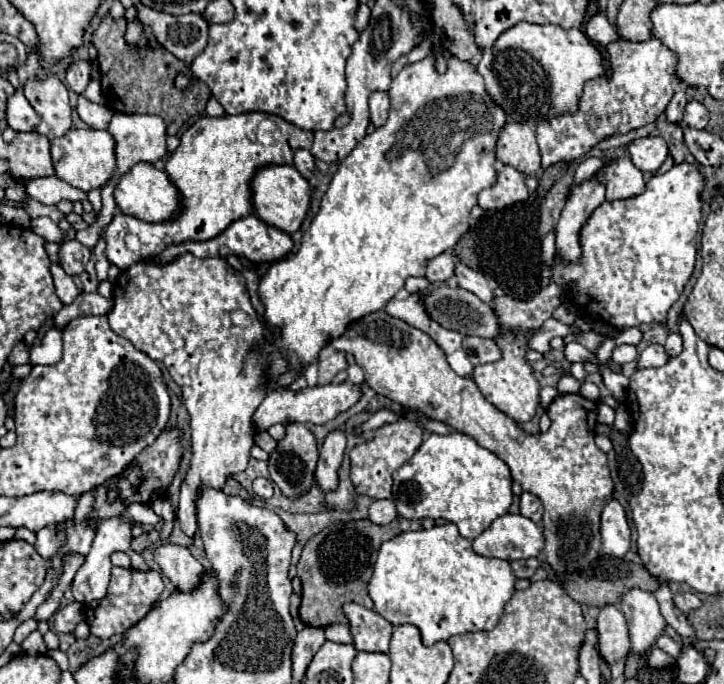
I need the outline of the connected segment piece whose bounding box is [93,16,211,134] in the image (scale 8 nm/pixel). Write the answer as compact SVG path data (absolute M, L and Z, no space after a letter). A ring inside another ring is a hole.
M105 16L101 26L93 34L93 46L99 52L99 68L101 68L101 86L107 106L113 112L125 114L157 114L167 122L167 134L177 134L183 122L195 114L205 112L205 104L209 100L209 88L203 82L197 82L189 90L177 90L173 80L177 72L189 70L185 62L179 62L171 52L159 48L131 48L125 38L125 18L115 22L111 16ZM199 102L199 110L197 110Z

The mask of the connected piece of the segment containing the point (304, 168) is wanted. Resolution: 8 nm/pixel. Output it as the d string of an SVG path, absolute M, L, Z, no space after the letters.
M297 150L295 152L295 168L303 174L303 178L311 178L313 176L313 170L315 170L315 158L309 150Z

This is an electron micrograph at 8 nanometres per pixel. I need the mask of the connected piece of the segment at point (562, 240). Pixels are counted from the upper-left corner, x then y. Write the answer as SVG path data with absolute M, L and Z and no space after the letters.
M595 176L585 180L575 190L571 190L571 196L567 198L561 218L557 222L557 260L563 262L581 260L579 230L603 200L605 200L605 190L595 180Z

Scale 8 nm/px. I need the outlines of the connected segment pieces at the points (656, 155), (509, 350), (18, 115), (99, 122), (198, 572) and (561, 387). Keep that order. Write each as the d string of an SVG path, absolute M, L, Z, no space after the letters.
M661 136L637 138L629 144L629 156L633 164L645 174L655 174L659 170L659 166L665 162L667 150L667 142Z
M551 282L531 300L515 300L511 296L497 296L493 302L493 310L501 320L501 334L495 338L495 342L499 342L503 358L493 364L477 366L473 372L473 380L479 386L481 394L493 406L497 410L501 410L503 414L507 414L509 418L513 418L515 422L529 422L535 416L537 404L539 404L539 392L541 392L541 386L535 380L533 372L525 360L525 352L527 352L525 334L529 328L539 328L547 318L551 318L555 306L559 306L563 302L563 296L565 294L559 288L559 284Z
M17 90L7 102L7 124L15 132L33 132L39 124L39 114L33 110L21 90Z
M79 96L77 102L77 114L81 116L81 120L85 124L89 124L91 128L107 128L109 120L113 118L113 112L101 104L95 104L91 100L87 100L85 96Z
M171 542L157 546L153 550L153 558L177 590L193 590L205 572L203 564L197 562L187 548Z
M565 373L560 377L557 385L557 390L559 394L578 393L579 389L580 382L570 373Z

